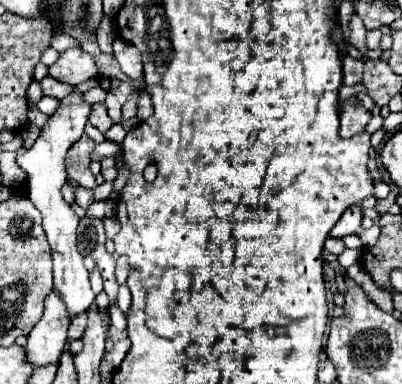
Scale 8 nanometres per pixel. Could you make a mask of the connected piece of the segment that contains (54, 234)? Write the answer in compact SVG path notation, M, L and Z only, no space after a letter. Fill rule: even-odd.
M78 103L78 105L60 105L48 119L46 127L42 129L40 137L32 145L32 149L26 149L16 157L16 163L28 173L28 197L36 205L36 209L42 213L44 231L52 249L52 261L54 261L54 287L62 295L66 309L70 317L78 315L80 311L90 309L94 301L94 293L90 289L88 271L84 267L84 261L76 247L76 227L78 217L72 211L72 207L62 199L62 185L66 183L66 169L64 169L64 157L72 143L80 139L84 133L84 125L88 123L92 105Z

